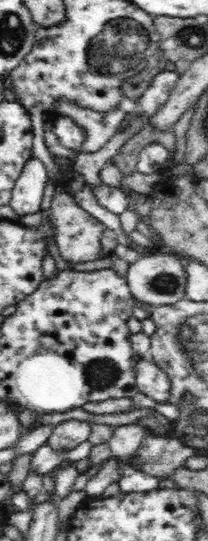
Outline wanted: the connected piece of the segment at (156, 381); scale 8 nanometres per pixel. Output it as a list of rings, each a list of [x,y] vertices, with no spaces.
[[[144,358],[137,371],[136,386],[139,392],[158,403],[166,403],[171,389],[168,375],[154,362]]]

